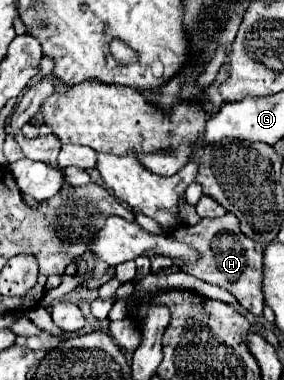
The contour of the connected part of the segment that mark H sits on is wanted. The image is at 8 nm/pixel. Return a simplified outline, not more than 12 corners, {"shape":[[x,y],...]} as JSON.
{"shape":[[235,214],[181,224],[173,238],[197,250],[179,266],[227,288],[261,316],[263,246]]}

